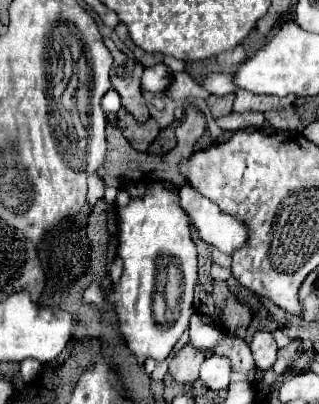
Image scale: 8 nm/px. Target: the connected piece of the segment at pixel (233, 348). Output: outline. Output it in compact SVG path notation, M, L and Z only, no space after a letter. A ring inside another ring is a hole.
M228 335L228 339L214 353L220 353L224 357L228 355L230 363L232 363L232 371L238 371L238 373L246 375L250 381L254 381L258 369L256 369L256 363L252 359L250 347L248 347L248 343L244 339Z

